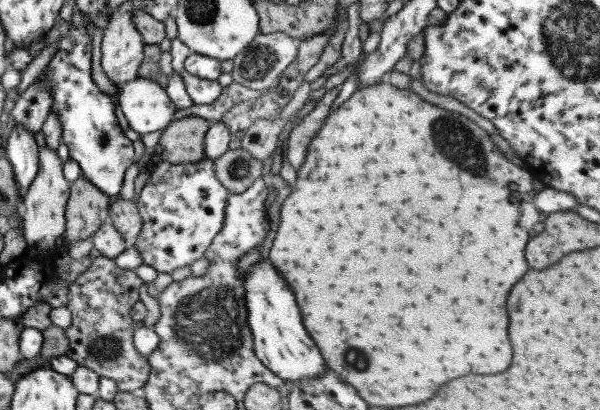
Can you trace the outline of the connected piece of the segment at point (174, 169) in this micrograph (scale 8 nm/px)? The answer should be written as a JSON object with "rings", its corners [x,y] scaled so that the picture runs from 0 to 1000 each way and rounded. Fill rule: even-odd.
{"rings":[[[340,383],[327,395],[287,400],[270,388],[233,463],[227,495],[238,551],[223,600],[237,620],[237,641],[255,649],[263,666],[287,668],[292,656],[317,649],[320,639],[337,629],[373,551],[382,480],[380,463],[360,434],[355,390]]]}

